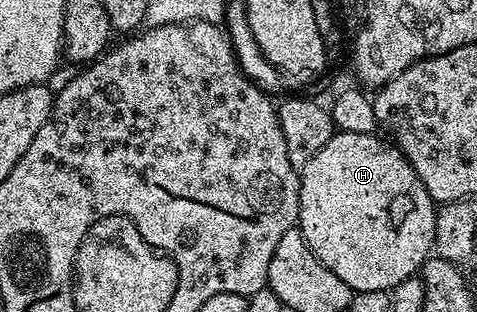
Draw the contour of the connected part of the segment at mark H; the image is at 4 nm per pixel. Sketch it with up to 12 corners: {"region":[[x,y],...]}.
{"region":[[335,130],[296,226],[353,292],[391,291],[438,216],[400,148]]}

